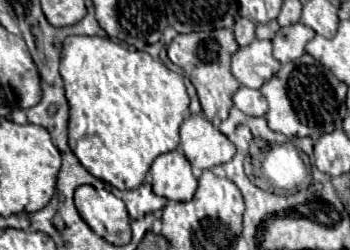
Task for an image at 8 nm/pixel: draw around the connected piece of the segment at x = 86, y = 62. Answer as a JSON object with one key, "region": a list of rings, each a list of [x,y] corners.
{"region":[[[71,35],[63,41],[61,77],[69,101],[69,147],[81,165],[97,179],[125,191],[143,183],[153,159],[179,145],[179,127],[189,115],[189,97],[183,77],[167,69],[145,51],[123,47],[107,37]]]}

